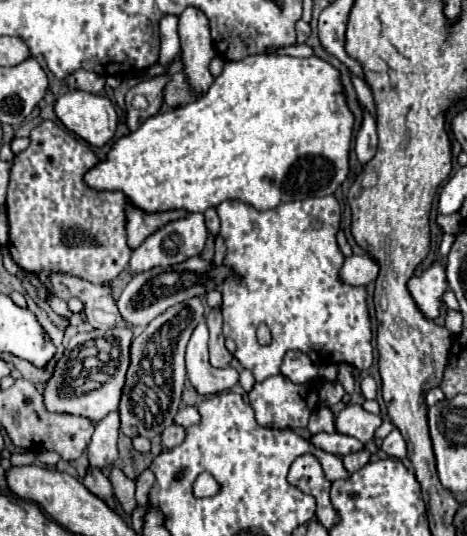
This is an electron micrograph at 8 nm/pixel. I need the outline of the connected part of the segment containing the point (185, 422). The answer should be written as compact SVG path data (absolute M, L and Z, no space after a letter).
M192 406L180 408L178 414L176 414L176 418L174 418L174 422L176 422L176 424L182 424L184 428L188 428L188 426L192 426L192 424L198 424L198 420L200 420L200 414L198 414L198 410L192 408Z

